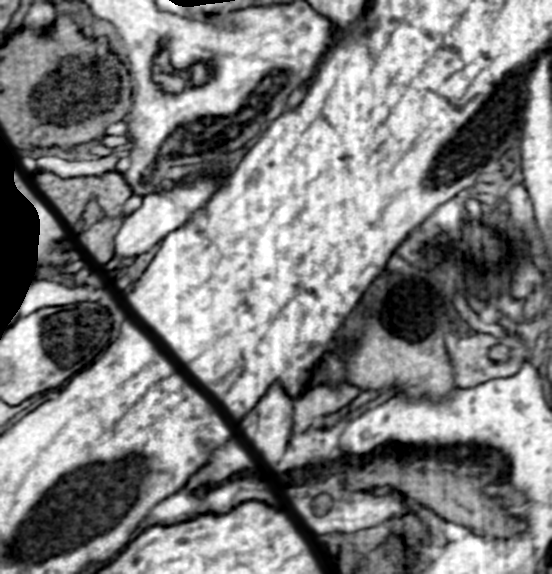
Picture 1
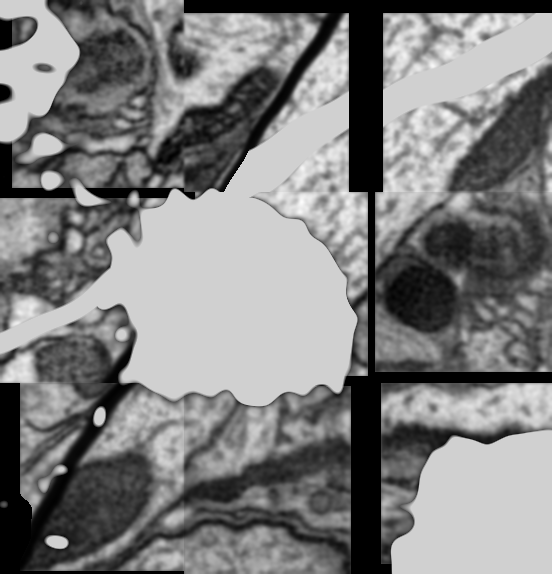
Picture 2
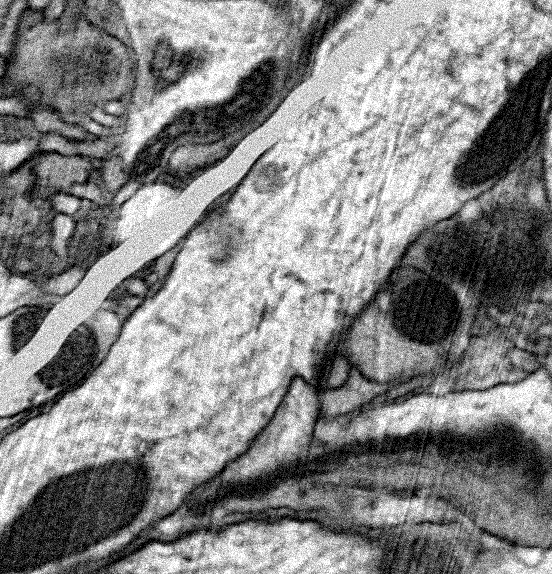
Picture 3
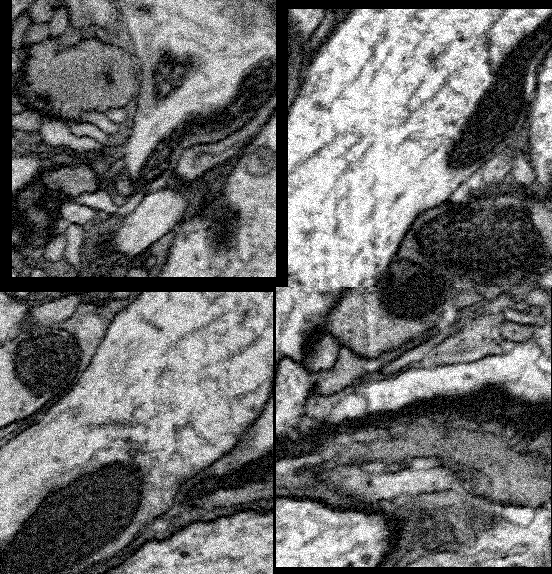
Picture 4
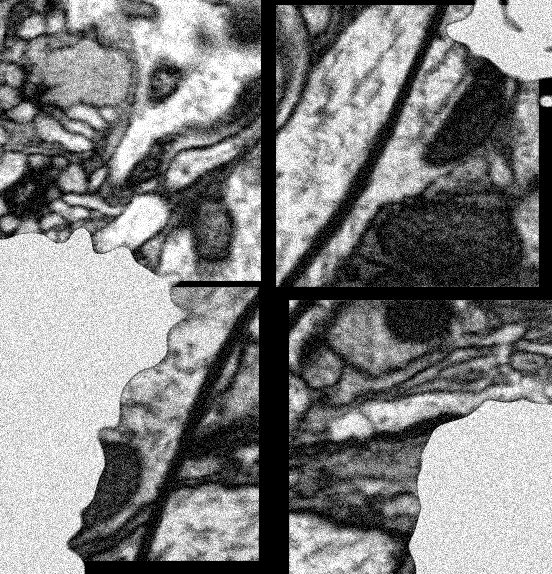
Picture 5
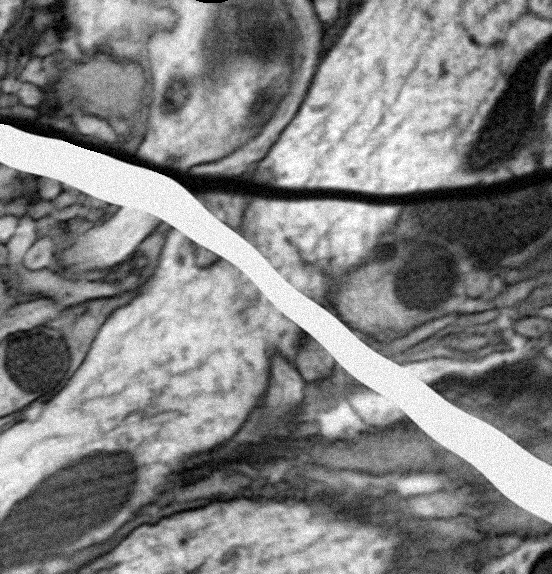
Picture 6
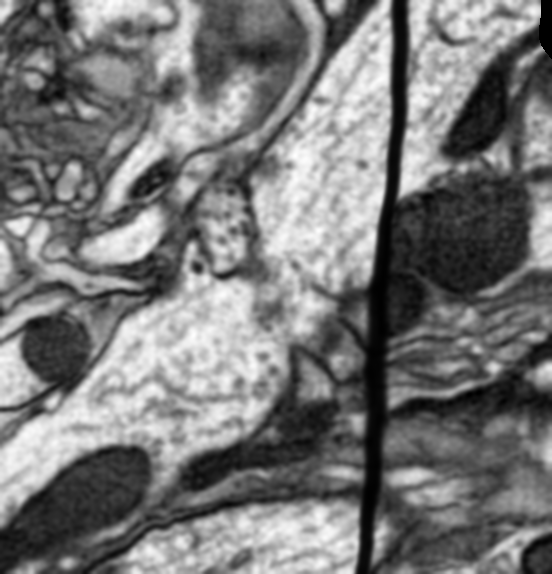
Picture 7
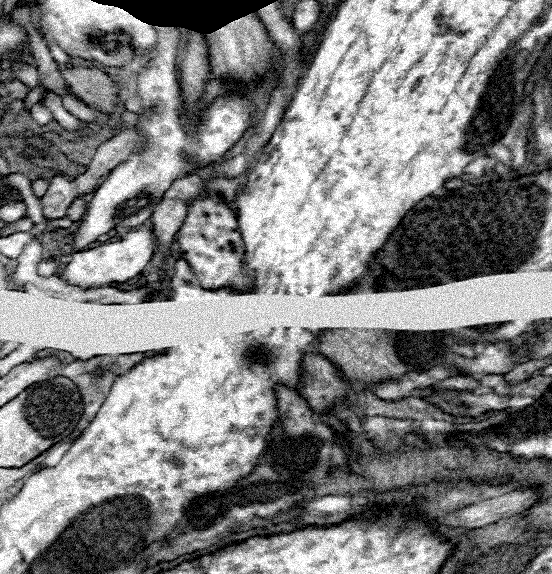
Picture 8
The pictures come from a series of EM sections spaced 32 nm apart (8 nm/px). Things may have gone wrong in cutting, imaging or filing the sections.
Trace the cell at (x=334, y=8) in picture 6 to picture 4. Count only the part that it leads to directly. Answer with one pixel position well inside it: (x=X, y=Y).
(x=307, y=13)

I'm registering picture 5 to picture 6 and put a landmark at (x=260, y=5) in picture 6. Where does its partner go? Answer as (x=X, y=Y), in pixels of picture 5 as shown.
(x=247, y=3)

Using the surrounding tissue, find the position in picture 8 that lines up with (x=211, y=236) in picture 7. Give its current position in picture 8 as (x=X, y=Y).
(x=200, y=255)

